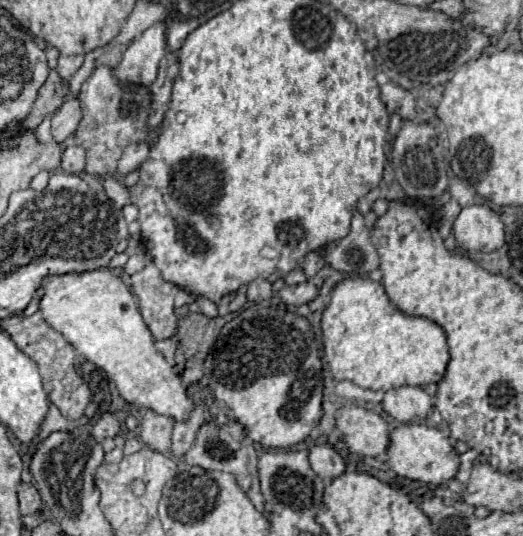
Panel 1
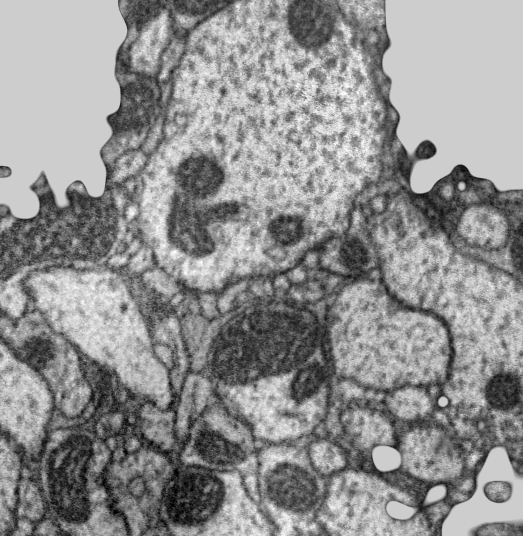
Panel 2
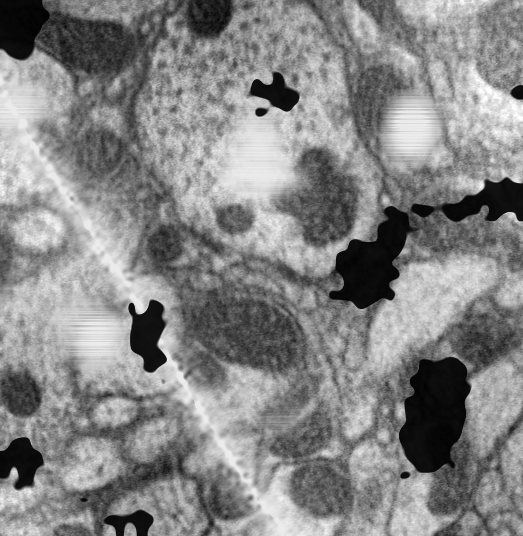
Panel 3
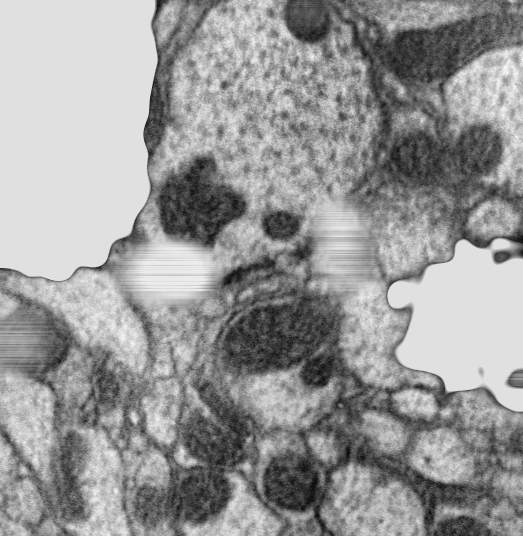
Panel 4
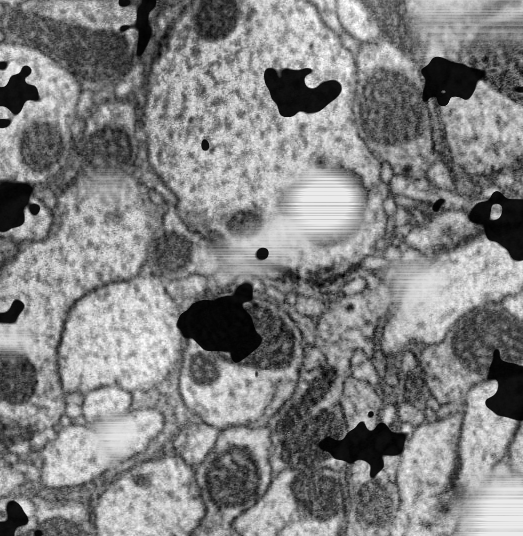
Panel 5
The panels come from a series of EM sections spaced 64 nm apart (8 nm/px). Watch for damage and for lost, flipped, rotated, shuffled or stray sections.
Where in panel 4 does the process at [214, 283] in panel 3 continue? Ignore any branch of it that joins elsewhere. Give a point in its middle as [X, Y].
[321, 287]

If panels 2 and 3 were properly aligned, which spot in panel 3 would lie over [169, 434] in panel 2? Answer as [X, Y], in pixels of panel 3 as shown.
[348, 426]

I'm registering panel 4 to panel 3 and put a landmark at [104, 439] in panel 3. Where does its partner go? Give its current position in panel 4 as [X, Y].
[423, 431]

